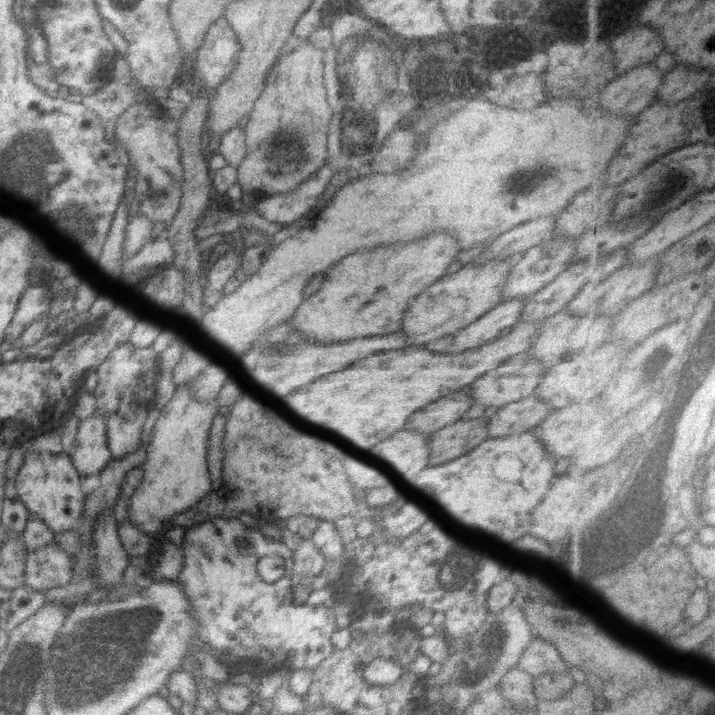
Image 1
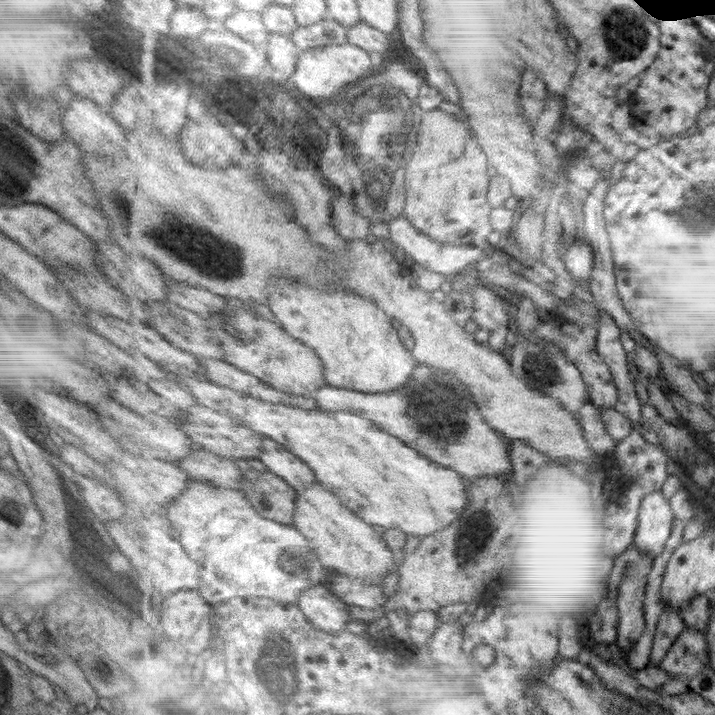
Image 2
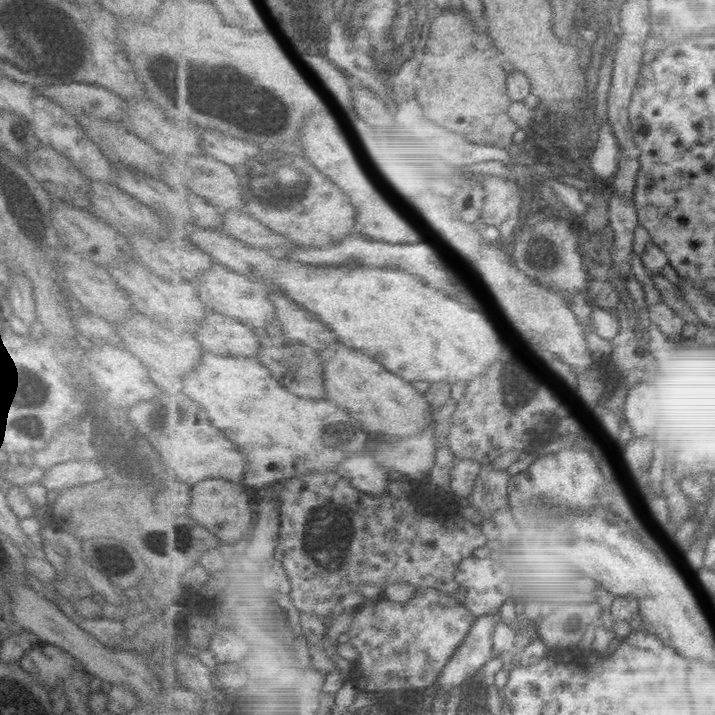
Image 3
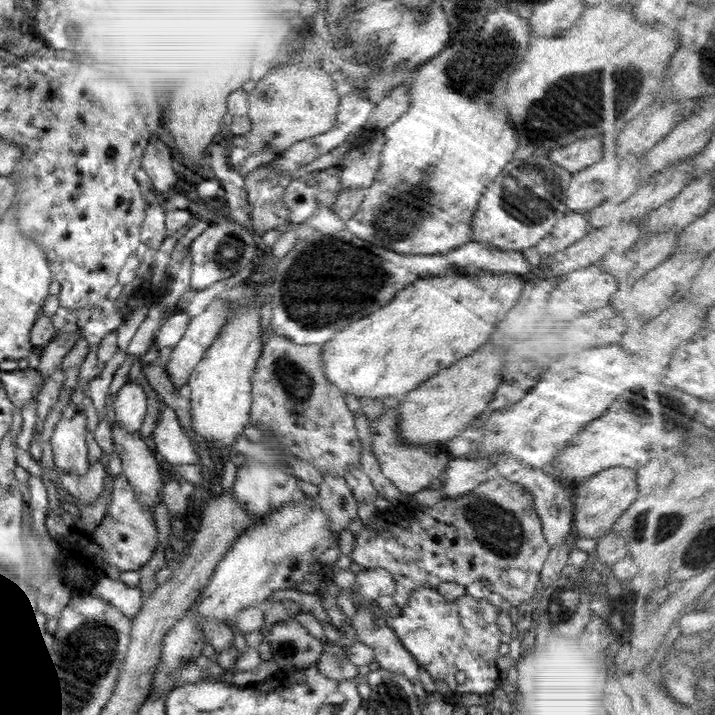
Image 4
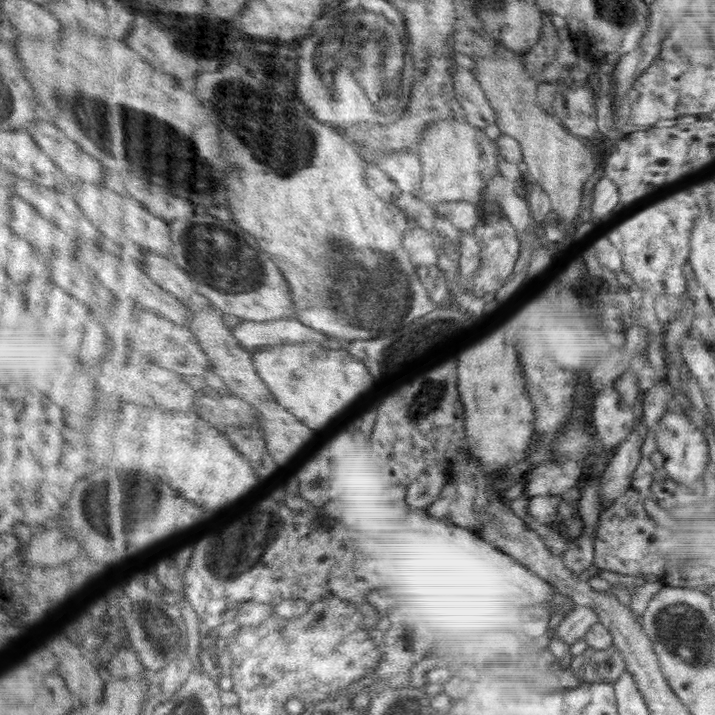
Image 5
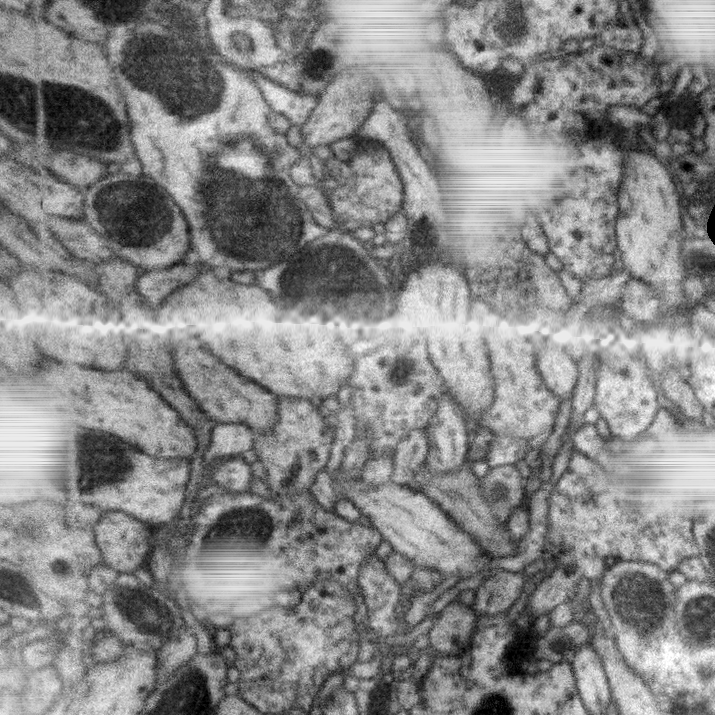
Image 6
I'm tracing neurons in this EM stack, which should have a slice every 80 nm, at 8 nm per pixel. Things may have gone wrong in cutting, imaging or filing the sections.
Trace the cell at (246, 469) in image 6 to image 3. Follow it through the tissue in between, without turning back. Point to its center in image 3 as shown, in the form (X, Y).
(362, 469)

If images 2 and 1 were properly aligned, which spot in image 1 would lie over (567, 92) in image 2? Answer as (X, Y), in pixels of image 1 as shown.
(182, 41)

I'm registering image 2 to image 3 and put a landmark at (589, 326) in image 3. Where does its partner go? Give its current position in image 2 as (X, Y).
(595, 425)

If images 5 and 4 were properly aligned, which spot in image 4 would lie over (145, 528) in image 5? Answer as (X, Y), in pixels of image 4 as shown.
(628, 435)

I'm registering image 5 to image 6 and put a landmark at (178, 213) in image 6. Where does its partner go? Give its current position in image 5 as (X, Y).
(271, 269)

